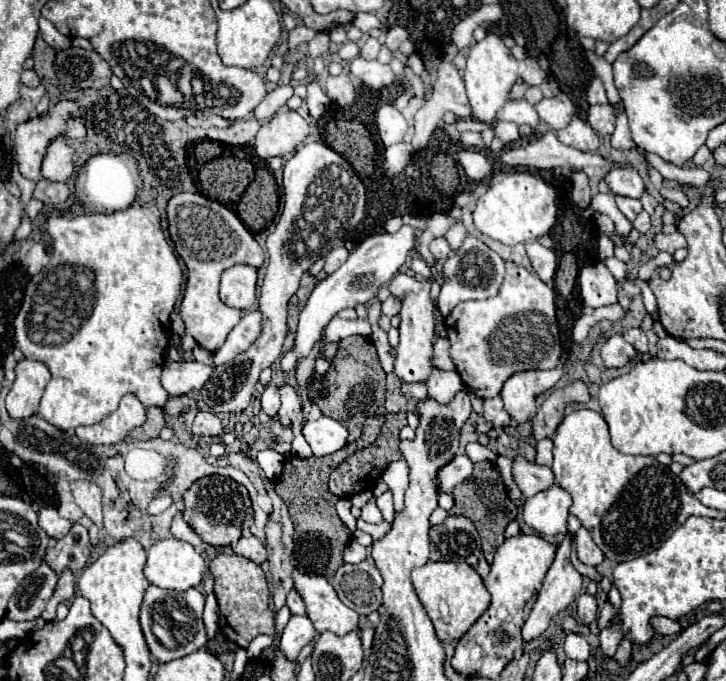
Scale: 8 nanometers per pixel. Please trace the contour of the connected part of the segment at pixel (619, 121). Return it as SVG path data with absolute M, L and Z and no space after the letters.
M618 105L618 117L616 117L616 129L612 133L612 145L618 145L616 149L634 149L630 129L628 129L628 119L624 115L622 105Z

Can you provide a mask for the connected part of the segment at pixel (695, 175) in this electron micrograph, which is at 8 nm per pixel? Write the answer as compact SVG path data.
M648 153L648 161L654 169L660 171L662 177L666 179L674 179L678 183L684 183L684 185L690 185L690 187L706 187L710 183L710 175L702 169L702 167L676 167L676 165L670 165L666 163L664 159L660 159L658 155L650 155Z

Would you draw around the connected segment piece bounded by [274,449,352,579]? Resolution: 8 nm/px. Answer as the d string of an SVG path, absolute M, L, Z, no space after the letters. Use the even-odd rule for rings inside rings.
M342 449L334 455L308 457L308 459L300 459L300 457L292 455L284 461L284 471L274 481L276 493L288 505L290 517L296 527L296 533L294 533L296 567L308 575L324 575L330 579L338 571L338 567L342 567L342 563L344 563L342 553L352 539L350 529L340 521L340 517L334 509L338 497L332 495L328 489L328 477L332 473L330 465L336 467L346 457L348 457L348 449Z

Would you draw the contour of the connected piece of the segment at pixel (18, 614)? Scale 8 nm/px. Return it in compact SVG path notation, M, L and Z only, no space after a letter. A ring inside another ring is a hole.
M42 563L32 575L28 575L20 587L14 591L8 603L8 619L12 621L32 621L42 615L48 599L56 587L56 573Z

